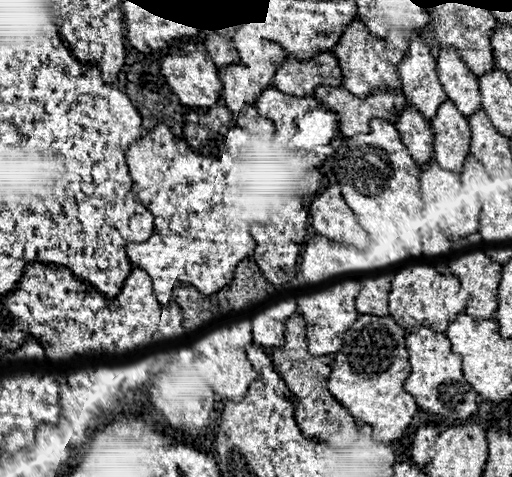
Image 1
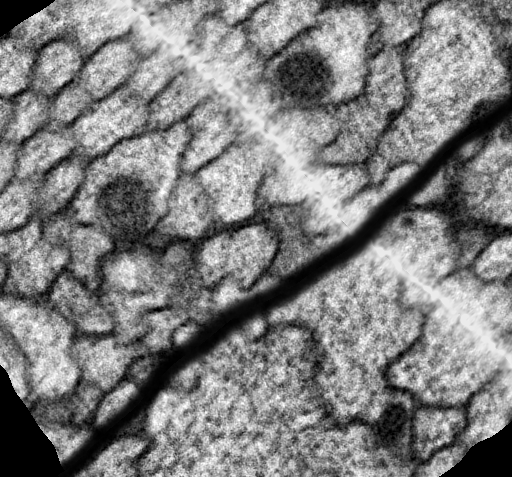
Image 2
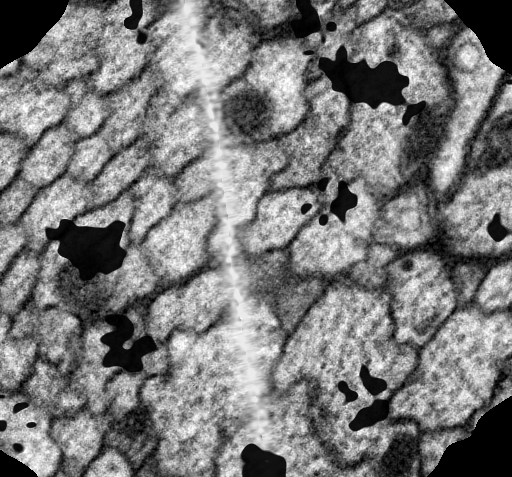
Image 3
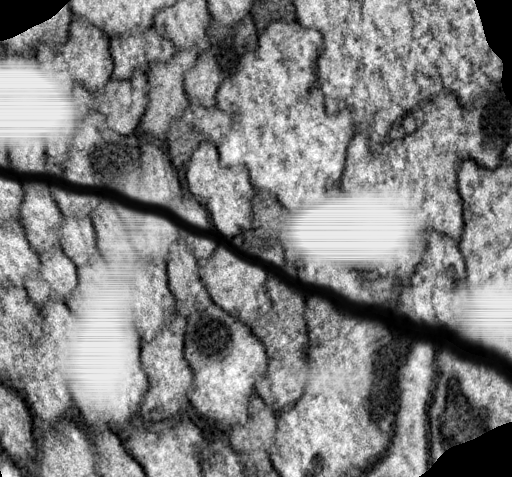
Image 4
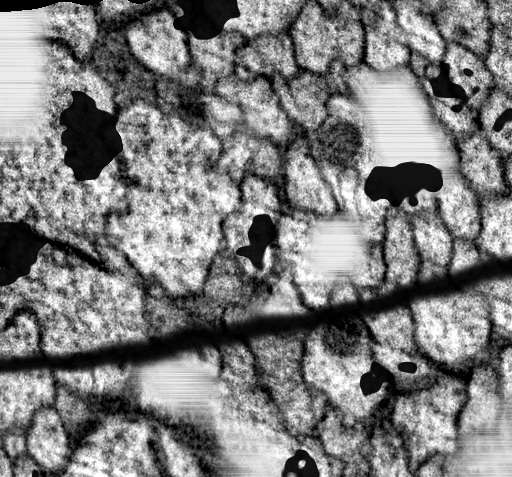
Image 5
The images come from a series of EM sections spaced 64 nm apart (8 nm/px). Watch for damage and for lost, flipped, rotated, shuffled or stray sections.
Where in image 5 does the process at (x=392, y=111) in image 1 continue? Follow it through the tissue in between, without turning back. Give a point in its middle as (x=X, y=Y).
(x=304, y=97)

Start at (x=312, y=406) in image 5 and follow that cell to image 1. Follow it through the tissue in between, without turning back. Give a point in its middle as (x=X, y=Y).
(x=320, y=418)

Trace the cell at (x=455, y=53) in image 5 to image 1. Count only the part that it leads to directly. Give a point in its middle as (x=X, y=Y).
(x=508, y=108)

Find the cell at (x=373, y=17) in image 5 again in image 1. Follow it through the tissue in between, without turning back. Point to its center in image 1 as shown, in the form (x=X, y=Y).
(x=417, y=72)

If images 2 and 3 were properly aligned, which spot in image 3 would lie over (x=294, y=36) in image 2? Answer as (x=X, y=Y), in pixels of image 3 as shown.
(x=237, y=73)

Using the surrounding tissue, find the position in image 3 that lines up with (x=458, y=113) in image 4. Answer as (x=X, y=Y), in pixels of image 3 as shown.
(x=358, y=456)

